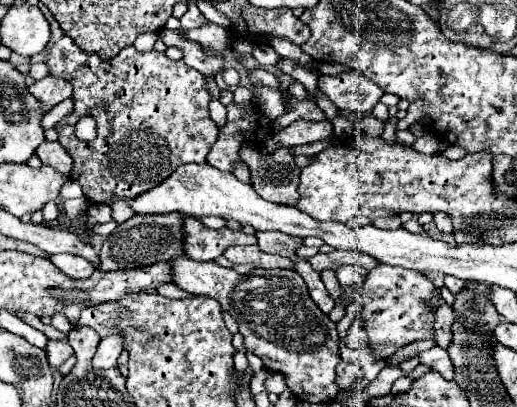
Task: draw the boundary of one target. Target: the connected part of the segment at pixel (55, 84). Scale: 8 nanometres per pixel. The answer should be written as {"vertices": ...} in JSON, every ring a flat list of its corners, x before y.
{"vertices":[[47,76,47,78,39,80,39,82,33,82,31,86,27,86,27,90,43,106,43,114,47,114,59,102,71,98,71,92,73,92,73,88,71,88,71,84,67,80,53,78,53,76]]}

